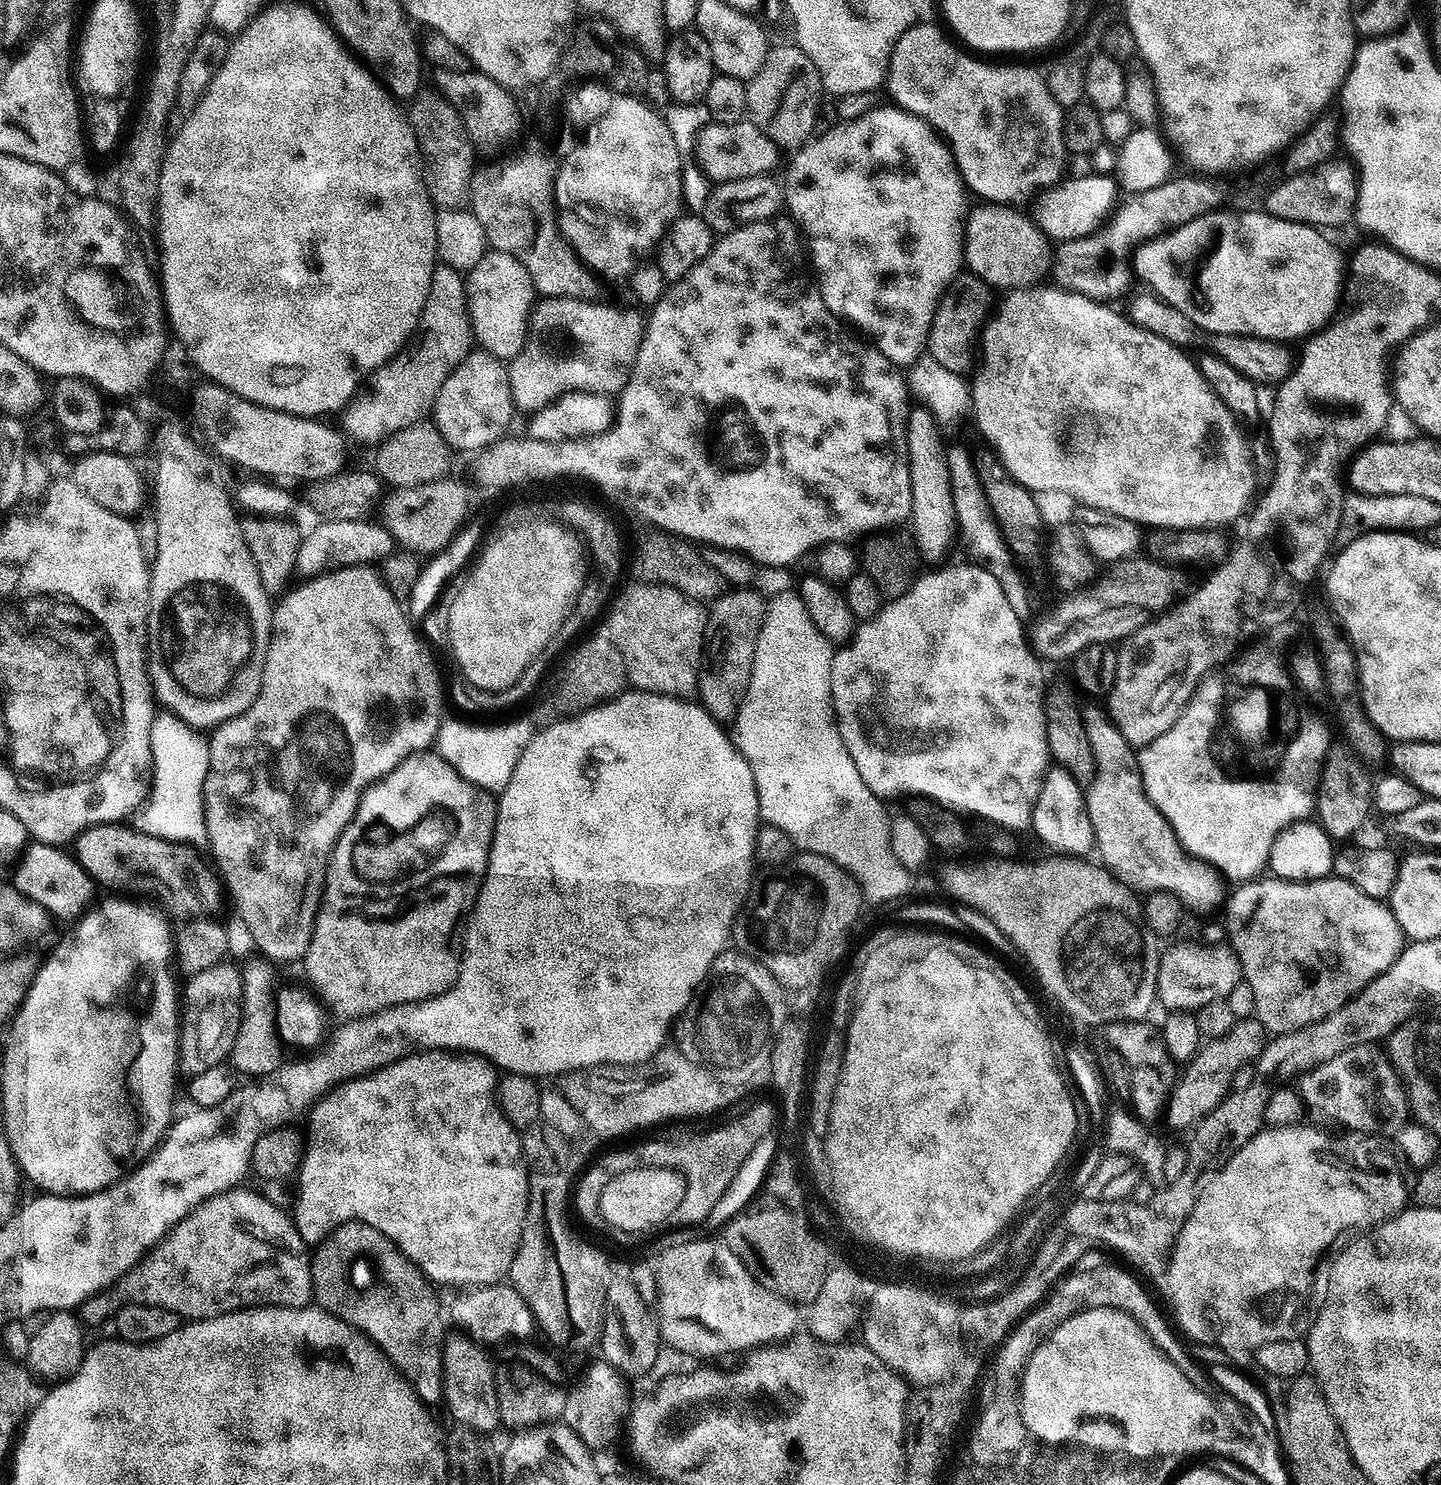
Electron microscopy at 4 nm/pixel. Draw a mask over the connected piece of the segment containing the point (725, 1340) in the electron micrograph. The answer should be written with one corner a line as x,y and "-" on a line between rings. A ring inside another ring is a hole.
723,1239
684,1240
666,1249
654,1260
654,1267
660,1339
669,1348
677,1348
697,1358
720,1356
723,1352
732,1351
743,1353
766,1344
793,1339
799,1333
796,1331
802,1328
801,1309
793,1301
771,1292
761,1280
757,1280
751,1267
739,1260

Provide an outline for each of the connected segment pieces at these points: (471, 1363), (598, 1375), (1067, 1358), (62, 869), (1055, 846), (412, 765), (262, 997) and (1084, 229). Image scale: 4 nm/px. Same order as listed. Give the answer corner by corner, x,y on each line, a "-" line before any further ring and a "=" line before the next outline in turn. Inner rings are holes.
466,1334
449,1335
444,1341
444,1354
442,1366
444,1368
444,1395
442,1397
443,1407
448,1407
450,1415
456,1419
457,1425
473,1428
476,1432
492,1434
497,1427
501,1427
500,1407
498,1406
498,1390
496,1389
496,1366
493,1357
488,1357
489,1349
473,1340
=
596,1358
596,1361
589,1366
581,1378
580,1384
571,1385
568,1388
568,1397
566,1398
566,1410
562,1417
562,1422
582,1442
587,1448
599,1450
599,1448
608,1448
612,1444
612,1439
616,1436
616,1430
620,1426
620,1417
625,1417
630,1399
628,1400
628,1384
624,1373
620,1372
614,1366
610,1366
602,1358
=
1087,1308
1084,1312
1076,1312
1066,1322
1062,1322
1045,1339
1040,1347
1032,1351
1032,1357
1022,1369
1018,1380
1018,1390
1021,1390
1022,1406
1018,1409
1018,1419
1027,1422
1032,1432
1040,1432
1040,1436
1048,1436
1048,1440
1084,1440
1084,1444
1100,1444
1107,1448
1124,1448
1124,1452
1136,1452
1137,1455
1147,1455
1148,1452
1166,1452
1167,1450
1190,1450
1203,1448
1203,1444
1211,1443
1212,1438
1218,1438
1222,1430
1220,1416
1214,1414
1210,1406
1206,1406
1206,1395
1195,1388
1193,1377
1186,1375
1169,1356
1146,1334
1146,1330
1130,1314
1120,1312
1117,1308
=
29,843
15,864
16,869
12,876
10,875
10,882
23,896
41,904
49,917
61,916
69,922
75,921
83,916
97,899
96,881
90,878
90,874
86,874
86,870
82,870
82,866
69,853
67,856
64,850
55,844
=
1052,766
1045,772
1042,790
1038,790
1038,798
1034,802
1031,831
1036,832
1037,838
1053,853
1077,858
1093,855
1096,839
1085,795
1085,789
1064,768
=
435,750
415,752
364,792
360,805
352,815
352,821
346,825
344,832
336,839
336,845
332,847
328,873
324,876
324,892
320,896
320,909
316,911
316,921
312,924
312,941
302,961
304,972
308,975
307,983
331,1015
333,1012
339,1018
352,1020
355,1016
368,1016
390,1006
425,1000
452,987
460,973
460,953
466,921
472,914
488,869
496,829
496,805
493,793
466,782
466,778
462,778
=
252,958
243,965
240,973
240,1025
234,1038
230,1064
244,1078
259,1078
270,1074
278,1066
276,1060
276,984
277,969
267,959
=
1111,175
1076,176
1073,180
1068,179
1064,178
1060,183
1053,184
1031,205
1032,219
1052,242
1080,239
1096,232
1103,227
1118,204
1118,185

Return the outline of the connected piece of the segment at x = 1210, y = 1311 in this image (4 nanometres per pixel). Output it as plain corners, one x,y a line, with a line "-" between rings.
1304,1122
1285,1128
1265,1127
1257,1136
1250,1138
1250,1142
1246,1142
1246,1146
1242,1146
1242,1150
1238,1150
1238,1154
1234,1154
1234,1158
1230,1158
1230,1162
1226,1162
1226,1166
1218,1170
1218,1174
1214,1174
1214,1178
1210,1178
1206,1190
1202,1190
1202,1195
1198,1198
1198,1206
1190,1210
1190,1218
1186,1218
1178,1234
1176,1245
1172,1247
1172,1257
1168,1259
1168,1270
1162,1277
1164,1288
1168,1291
1168,1300
1172,1303
1171,1315
1174,1320
1176,1315
1175,1323
1189,1341
1192,1339
1200,1344
1217,1344
1218,1347
1229,1348
1232,1352
1251,1353
1257,1348
1266,1346
1266,1342
1299,1340
1307,1337
1313,1317
1300,1316
1300,1296
1306,1295
1311,1290
1312,1283
1316,1280
1316,1267
1323,1262
1324,1255
1341,1242
1355,1238
1375,1228
1383,1220
1398,1215
1409,1203
1410,1180
1404,1177
1404,1172
1400,1169
1401,1161
1395,1155
1392,1157
1386,1149
1380,1148
1376,1140
1379,1139
1372,1134
1358,1132
1333,1134
1331,1131
1321,1130

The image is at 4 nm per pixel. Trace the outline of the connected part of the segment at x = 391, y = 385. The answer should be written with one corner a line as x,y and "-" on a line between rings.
437,263
430,278
430,290
416,328
408,343
388,363
376,369
343,409
343,431
364,444
379,445
391,432
425,419
432,411
442,382
468,356
474,344
468,317
465,277
456,269

